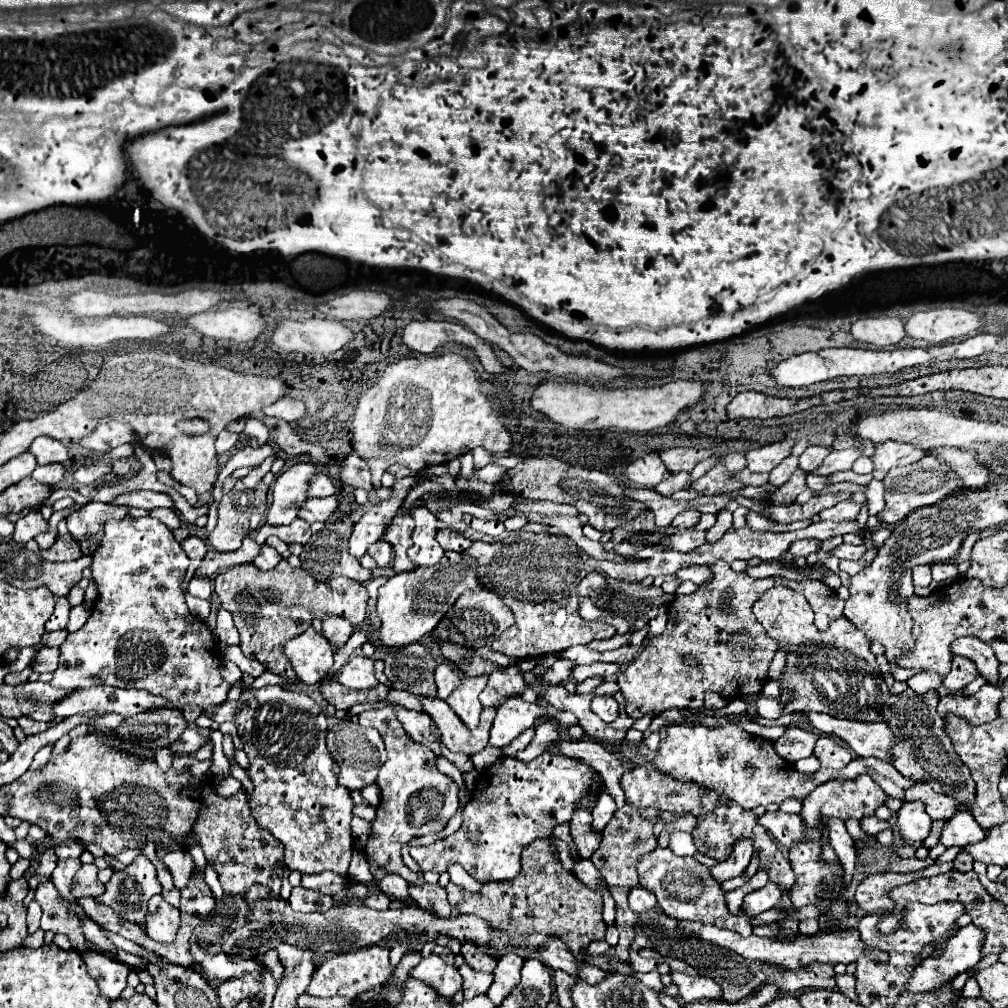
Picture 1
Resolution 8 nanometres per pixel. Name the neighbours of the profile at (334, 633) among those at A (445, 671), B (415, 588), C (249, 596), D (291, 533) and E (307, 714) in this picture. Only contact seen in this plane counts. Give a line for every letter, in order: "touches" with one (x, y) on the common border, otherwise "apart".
A: apart
B: apart
C: touches (341, 616)
D: apart
E: apart

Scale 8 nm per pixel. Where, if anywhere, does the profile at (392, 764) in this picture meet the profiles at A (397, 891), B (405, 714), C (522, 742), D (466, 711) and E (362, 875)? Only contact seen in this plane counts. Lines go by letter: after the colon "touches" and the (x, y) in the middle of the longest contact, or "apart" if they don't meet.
A: touches (396, 874)
B: touches (409, 734)
C: apart
D: apart
E: touches (368, 865)

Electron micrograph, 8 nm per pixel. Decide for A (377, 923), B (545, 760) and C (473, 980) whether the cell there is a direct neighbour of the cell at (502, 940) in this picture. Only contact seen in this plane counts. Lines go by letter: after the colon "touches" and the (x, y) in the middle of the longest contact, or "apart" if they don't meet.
A: touches (481, 918)
B: touches (520, 861)
C: apart

